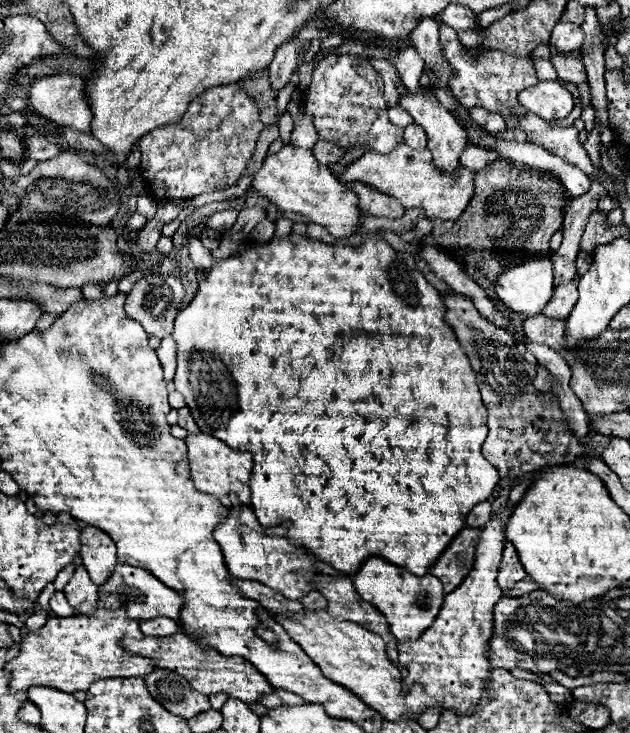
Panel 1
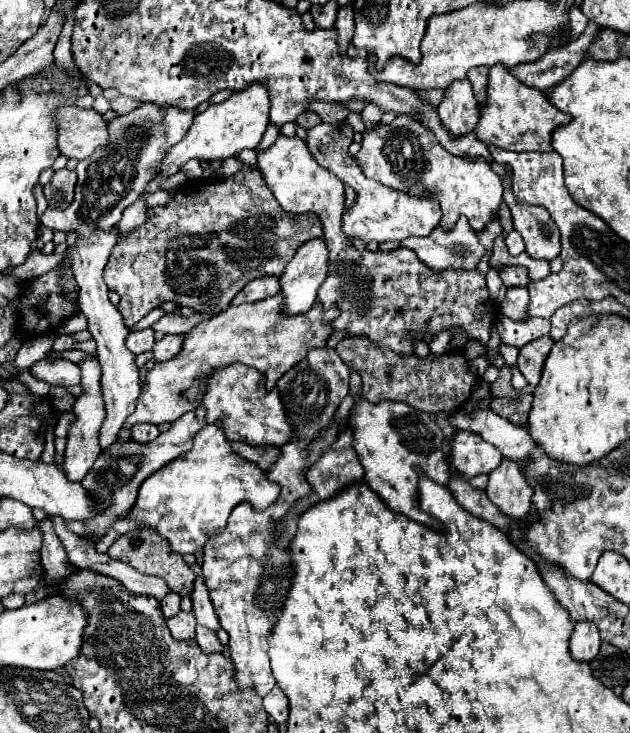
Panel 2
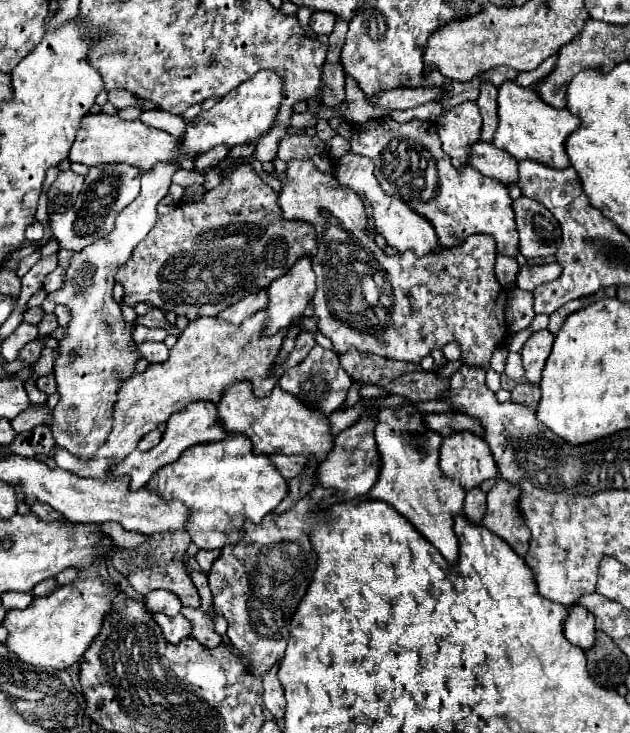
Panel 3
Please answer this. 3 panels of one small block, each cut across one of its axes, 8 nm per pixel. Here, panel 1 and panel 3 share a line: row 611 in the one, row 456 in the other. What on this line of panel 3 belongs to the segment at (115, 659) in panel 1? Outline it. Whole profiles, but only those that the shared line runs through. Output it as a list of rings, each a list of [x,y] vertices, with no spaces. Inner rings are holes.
[[[260,310],[254,316],[248,316],[242,324],[230,324],[220,316],[202,316],[190,320],[186,330],[180,334],[178,342],[170,350],[170,358],[166,362],[150,364],[146,372],[134,374],[122,384],[122,388],[118,390],[118,402],[112,412],[112,432],[96,456],[124,460],[124,456],[128,456],[138,446],[144,434],[156,430],[160,424],[166,424],[174,412],[186,408],[184,404],[196,400],[208,400],[216,404],[224,388],[228,384],[234,384],[236,380],[250,380],[254,384],[256,396],[268,396],[272,388],[278,384],[282,372],[300,364],[308,356],[310,348],[316,346],[316,332],[308,330],[306,320],[302,320],[300,332],[296,336],[296,346],[290,352],[288,360],[280,366],[274,366],[274,360],[278,358],[278,352],[290,326],[282,328],[274,336],[264,336],[266,318],[268,312]]]

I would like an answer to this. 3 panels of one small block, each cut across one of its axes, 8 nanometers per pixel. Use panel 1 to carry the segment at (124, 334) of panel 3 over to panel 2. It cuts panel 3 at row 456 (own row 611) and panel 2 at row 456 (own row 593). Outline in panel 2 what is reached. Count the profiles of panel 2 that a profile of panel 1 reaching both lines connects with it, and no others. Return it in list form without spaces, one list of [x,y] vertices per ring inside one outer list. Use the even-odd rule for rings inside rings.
[[[92,358],[92,360],[80,362],[78,366],[80,366],[82,386],[84,386],[86,394],[78,396],[74,406],[72,406],[74,414],[76,414],[76,422],[74,422],[74,426],[68,432],[64,464],[62,464],[62,470],[66,472],[66,478],[70,482],[80,482],[88,474],[92,464],[96,462],[98,454],[102,452],[100,446],[98,446],[98,430],[100,430],[100,424],[104,420],[104,400],[102,400],[102,394],[100,394],[100,364],[98,364],[98,360]]]

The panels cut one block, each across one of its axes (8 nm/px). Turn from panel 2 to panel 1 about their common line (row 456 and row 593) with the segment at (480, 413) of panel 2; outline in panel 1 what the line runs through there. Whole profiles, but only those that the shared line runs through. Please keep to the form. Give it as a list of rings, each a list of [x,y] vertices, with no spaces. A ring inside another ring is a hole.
[[[526,576],[524,580],[520,580],[520,582],[516,582],[516,586],[510,590],[510,592],[506,592],[506,596],[524,596],[524,594],[528,594],[528,592],[534,592],[536,588],[540,588],[530,576]]]

